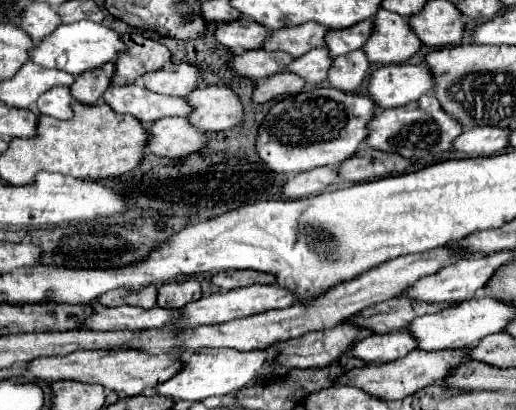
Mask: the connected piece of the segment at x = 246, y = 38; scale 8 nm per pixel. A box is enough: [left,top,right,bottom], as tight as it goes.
[216,18,270,50]

